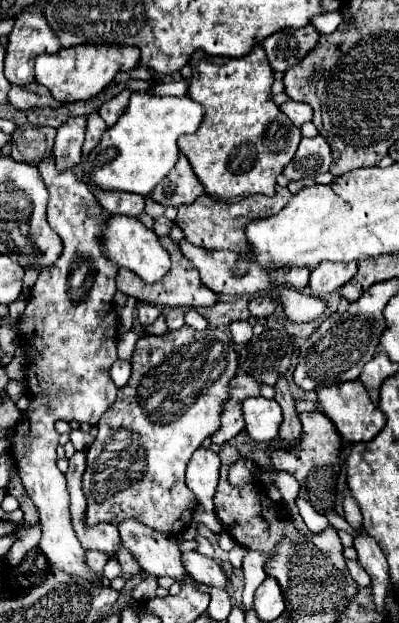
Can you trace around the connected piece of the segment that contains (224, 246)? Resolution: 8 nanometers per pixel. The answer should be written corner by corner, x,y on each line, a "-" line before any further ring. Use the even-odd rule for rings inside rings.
277,186
277,194
273,198
259,194
259,196
247,196
235,204
223,204
223,202
217,202
217,200
209,198
207,194
203,194
193,204
179,206
179,214
177,214
175,222
183,230
185,238
189,242
193,242
195,246
201,246
207,250
233,250
233,252
243,254
249,250
243,226
255,218
277,214
291,200
291,196
293,194
287,190
287,186

